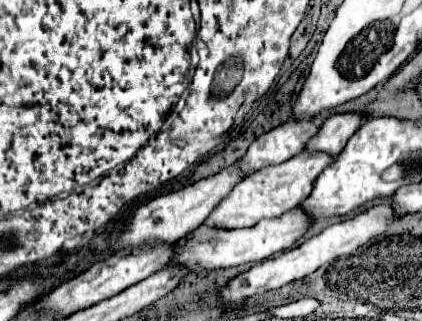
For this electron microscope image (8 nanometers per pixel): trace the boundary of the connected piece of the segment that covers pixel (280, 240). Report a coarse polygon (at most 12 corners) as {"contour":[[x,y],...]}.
{"contour":[[305,208],[253,228],[197,228],[171,264],[215,270],[267,260],[313,224]]}

